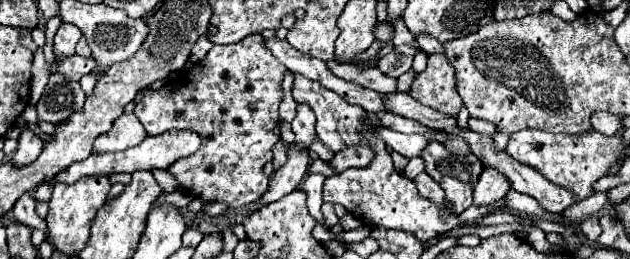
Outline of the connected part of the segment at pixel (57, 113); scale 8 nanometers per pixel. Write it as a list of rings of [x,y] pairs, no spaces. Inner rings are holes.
[[[52,73],[36,105],[38,119],[60,125],[72,113],[80,113],[84,109],[84,101],[86,95],[82,93],[78,81],[66,81],[60,73]]]

